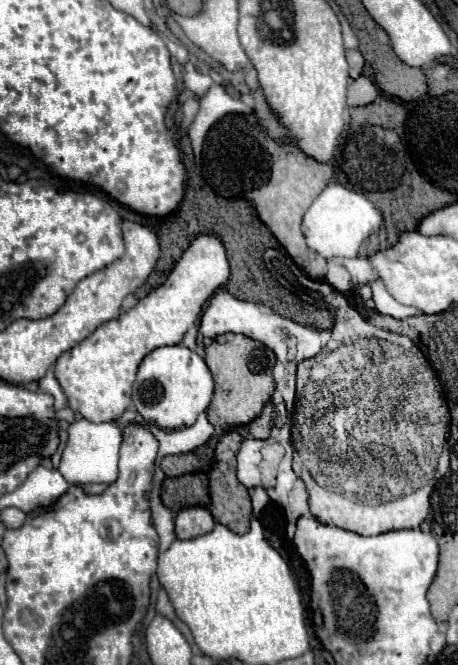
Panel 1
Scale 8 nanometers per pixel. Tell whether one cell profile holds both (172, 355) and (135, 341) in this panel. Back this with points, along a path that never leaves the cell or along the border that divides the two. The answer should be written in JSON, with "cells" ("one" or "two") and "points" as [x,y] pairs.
{"cells":"two","points":[[132,404],[133,385],[138,366],[142,363],[144,356],[160,346],[181,345]]}

